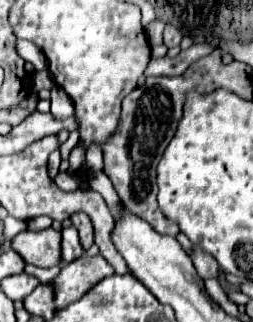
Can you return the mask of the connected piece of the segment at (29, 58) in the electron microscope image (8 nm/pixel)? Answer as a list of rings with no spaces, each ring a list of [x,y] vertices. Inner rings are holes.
[[[18,40],[18,54],[26,62],[30,62],[36,68],[36,72],[46,70],[46,56],[36,48],[36,44],[32,44],[28,40]]]

